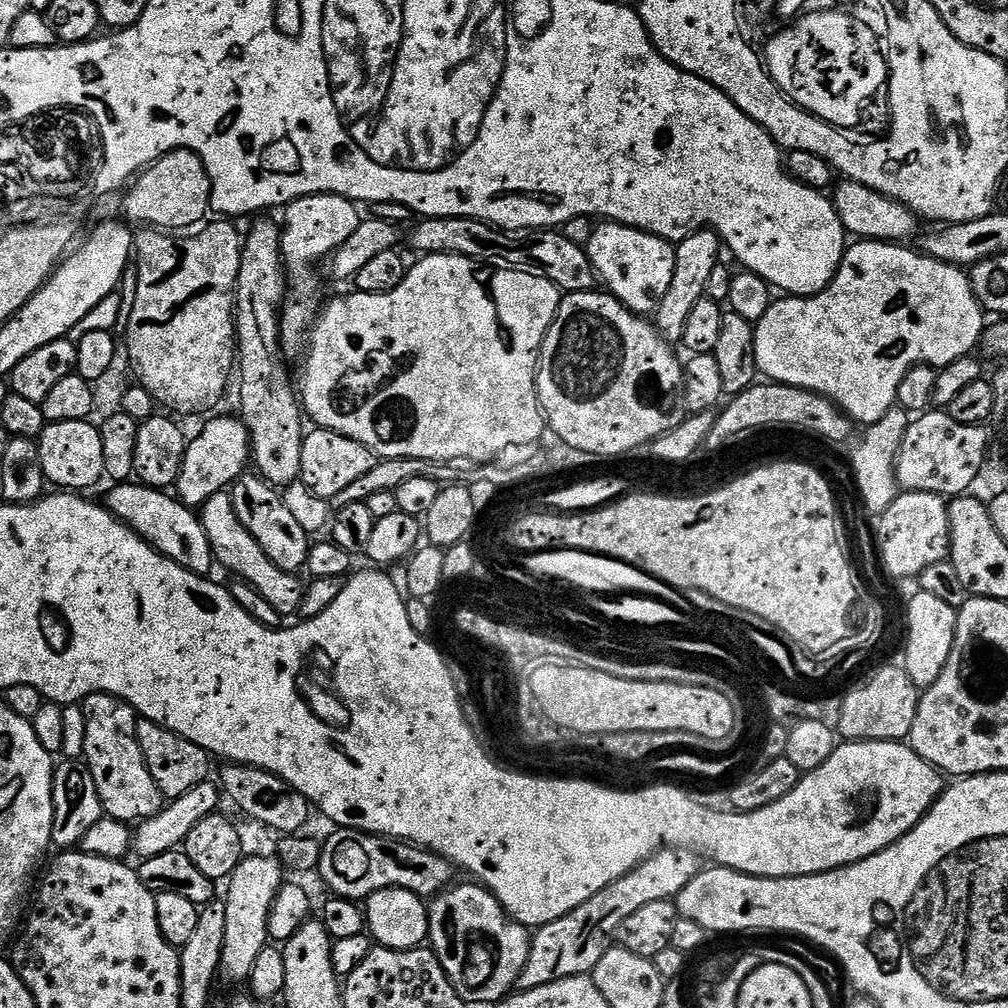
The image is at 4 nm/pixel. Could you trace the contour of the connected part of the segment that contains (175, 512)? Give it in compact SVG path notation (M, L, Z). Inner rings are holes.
M120 482L108 492L106 507L113 516L117 516L122 523L127 524L137 532L151 548L161 552L167 560L173 560L188 572L205 578L213 575L214 557L210 538L206 538L204 521L196 516L191 507L183 500L167 491L150 488L147 484L139 482Z

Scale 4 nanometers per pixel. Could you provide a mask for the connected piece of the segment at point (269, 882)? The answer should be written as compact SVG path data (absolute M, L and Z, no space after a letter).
M245 855L234 874L226 881L228 896L224 900L226 906L226 938L220 959L220 972L228 980L247 981L250 970L254 970L254 962L264 948L269 947L268 919L270 906L274 906L274 898L278 890L286 883L286 873L280 867L275 855Z

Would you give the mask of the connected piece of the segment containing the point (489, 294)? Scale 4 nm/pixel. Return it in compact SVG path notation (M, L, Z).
M424 256L417 260L420 261L409 267L404 281L386 294L353 291L352 296L340 296L325 308L323 305L306 344L308 357L304 360L302 408L307 419L312 419L311 423L317 428L329 428L346 438L354 438L354 442L362 442L362 446L385 460L433 460L439 464L460 460L492 462L509 448L535 445L536 439L546 432L544 411L536 393L536 369L540 362L540 348L560 310L561 289L531 270L516 272L513 268L501 268L465 256Z

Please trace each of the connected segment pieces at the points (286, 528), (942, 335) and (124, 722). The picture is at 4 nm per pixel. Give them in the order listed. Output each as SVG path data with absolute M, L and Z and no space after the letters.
M259 474L239 476L231 484L230 491L238 522L242 522L242 526L250 530L258 546L266 550L266 558L270 558L270 562L274 562L278 570L293 574L303 573L308 567L308 551L312 549L313 541L297 519L290 514L283 495Z
M857 239L845 247L836 277L817 296L785 295L783 298L773 299L770 310L766 310L766 314L762 314L762 318L754 324L756 329L754 354L759 375L773 384L789 384L795 388L817 392L820 396L831 400L849 420L857 425L869 426L878 422L888 410L897 405L898 388L902 386L902 378L906 378L911 368L917 368L919 364L929 364L939 370L958 358L975 353L976 343L979 345L983 341L986 331L986 323L984 324L986 313L972 289L971 275L963 267L935 260L932 256L921 254L915 247L912 247L913 249L908 247L912 246L905 246L900 242Z
M104 692L87 696L82 707L86 718L86 746L82 759L94 778L94 786L98 786L104 816L110 820L123 820L129 826L154 818L164 809L166 798L162 790L158 790L158 782L150 778L144 761L136 737L138 714L119 696L107 696Z

